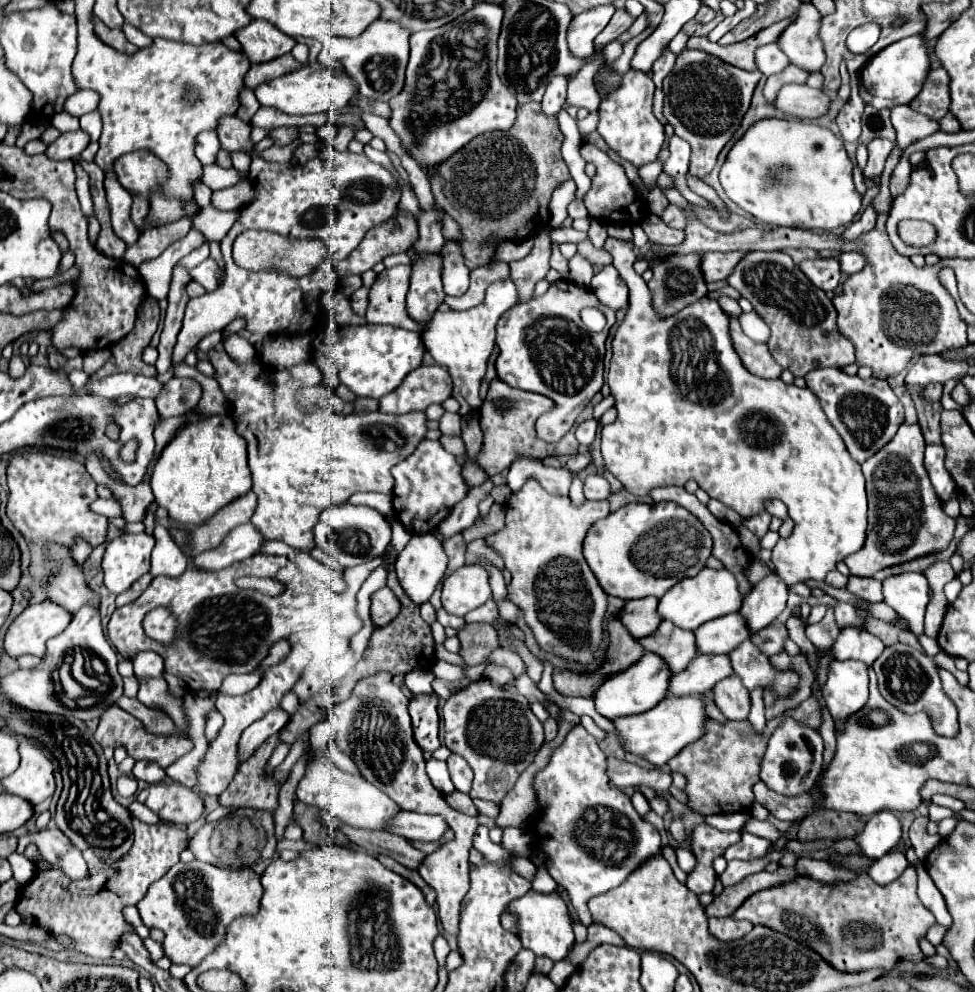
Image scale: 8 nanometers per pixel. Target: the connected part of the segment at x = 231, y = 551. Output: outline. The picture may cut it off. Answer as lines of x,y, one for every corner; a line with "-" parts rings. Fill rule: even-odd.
243,523
233,527
225,535
221,545
197,555
193,559
193,565
199,569
225,569
257,553
263,543
265,537
261,537
261,531
257,531
257,527
253,527
251,523

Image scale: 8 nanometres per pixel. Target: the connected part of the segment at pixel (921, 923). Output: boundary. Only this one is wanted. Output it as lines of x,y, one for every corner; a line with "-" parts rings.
907,867
889,885
877,885
867,875
839,885
797,877
791,883
755,893
731,917
785,933
821,953
839,971
865,971
875,967
889,971
899,959
921,961
919,939
935,923
933,913
917,897
917,875
913,867

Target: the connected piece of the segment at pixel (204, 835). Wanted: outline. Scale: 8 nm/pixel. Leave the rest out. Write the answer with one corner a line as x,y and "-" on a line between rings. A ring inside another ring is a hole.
205,823
197,833
195,837
189,841
189,849
193,851
195,859
199,861
207,861
207,863
215,863
215,855
209,851
209,837
211,837
211,831
213,831
215,823

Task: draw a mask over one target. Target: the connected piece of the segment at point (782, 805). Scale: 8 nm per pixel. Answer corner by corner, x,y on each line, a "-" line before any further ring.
757,782
753,787
755,799
777,819
781,821
795,821
797,817
803,817
807,809
811,809
813,801
811,795
799,795
799,797
783,797
779,793
773,793
765,783

